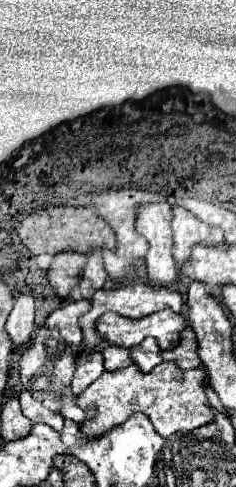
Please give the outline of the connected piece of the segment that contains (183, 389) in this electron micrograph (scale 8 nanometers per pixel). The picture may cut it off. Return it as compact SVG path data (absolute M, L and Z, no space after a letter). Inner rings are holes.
M163 362L149 374L137 370L135 364L113 372L103 372L101 378L97 378L77 398L77 404L81 408L97 406L95 418L85 420L83 430L89 438L101 436L107 430L123 424L135 412L147 414L161 436L171 436L177 430L195 430L213 422L213 412L205 394L205 386L209 386L209 372L203 366L193 370L181 370L175 362Z

